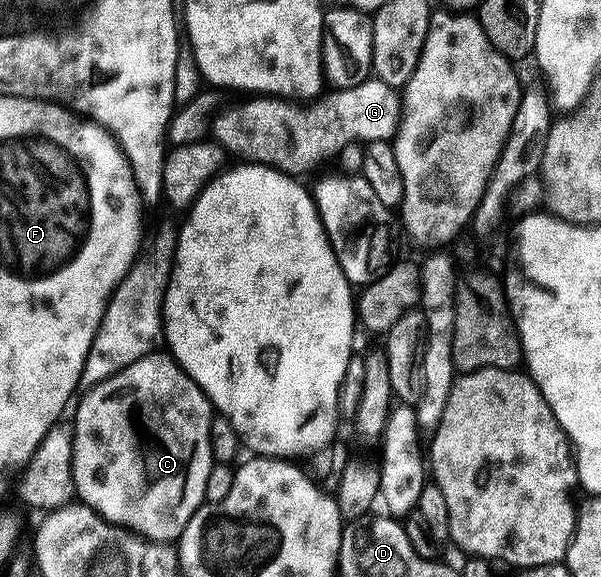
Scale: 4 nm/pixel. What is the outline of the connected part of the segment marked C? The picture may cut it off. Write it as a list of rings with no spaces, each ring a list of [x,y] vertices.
[[[152,352],[131,361],[128,366],[116,369],[116,374],[108,373],[102,382],[94,383],[91,391],[79,402],[75,410],[73,433],[71,435],[71,475],[75,485],[75,494],[82,505],[95,511],[104,521],[124,531],[138,534],[140,538],[156,544],[171,544],[183,535],[183,530],[196,510],[205,502],[205,480],[209,480],[209,472],[213,469],[211,445],[209,444],[209,428],[213,417],[211,401],[207,399],[202,388],[188,376],[170,353]]]

